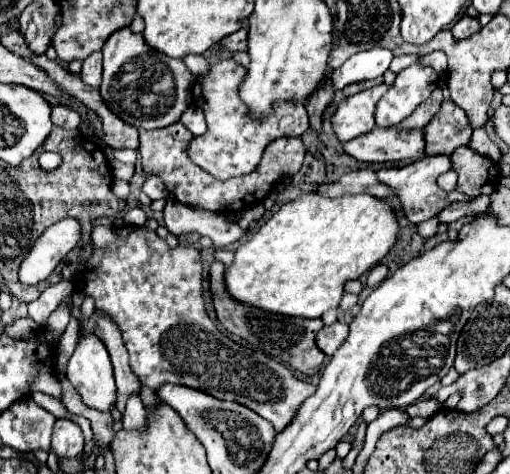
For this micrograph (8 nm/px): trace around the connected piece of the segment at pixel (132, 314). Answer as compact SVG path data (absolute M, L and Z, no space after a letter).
M97 225L93 229L91 239L95 243L95 251L87 263L85 273L79 277L79 287L85 291L85 295L91 295L95 299L97 309L105 311L119 325L125 347L131 357L131 369L143 385L147 385L153 391L157 391L165 383L185 385L209 393L217 399L235 401L253 409L257 415L271 421L275 431L281 431L285 429L285 425L289 425L293 413L301 407L301 403L309 395L313 395L315 385L297 379L293 371L281 365L277 359L259 351L251 351L219 333L215 323L205 313L201 297L203 267L199 249L195 245L179 243L175 249L171 249L165 243L165 239L157 237L155 231L135 225L123 225L123 227Z

